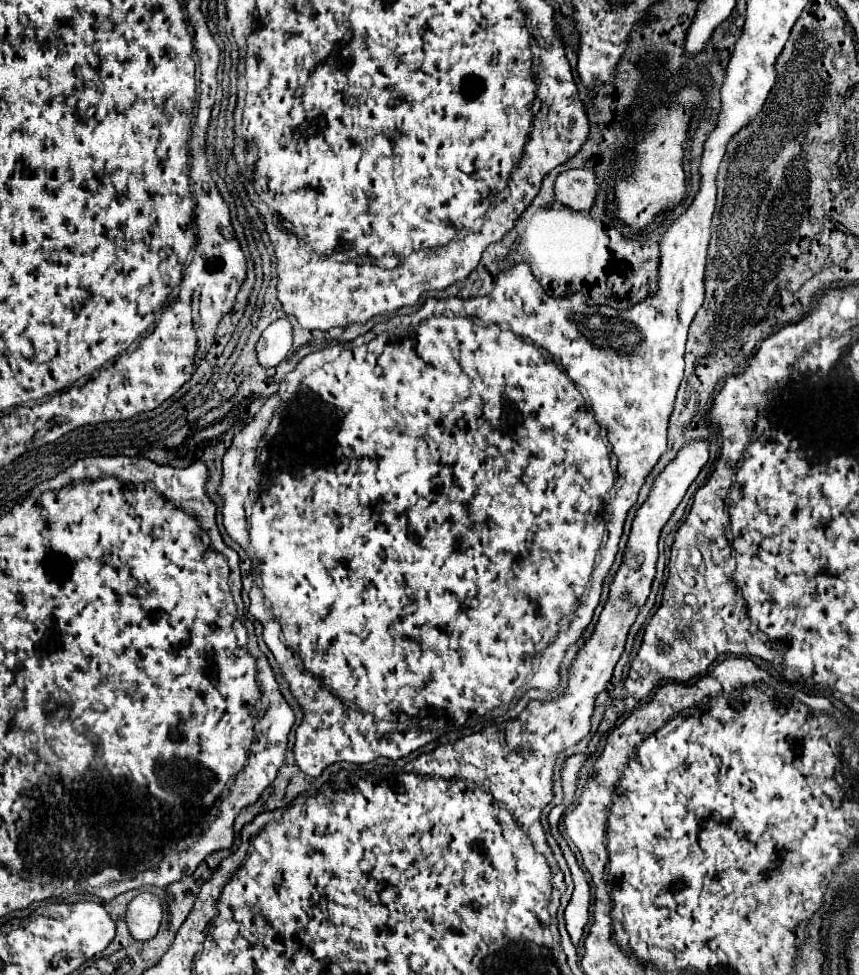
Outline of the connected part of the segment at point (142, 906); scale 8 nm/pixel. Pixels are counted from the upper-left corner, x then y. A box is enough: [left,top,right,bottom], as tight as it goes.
[125,896,163,942]

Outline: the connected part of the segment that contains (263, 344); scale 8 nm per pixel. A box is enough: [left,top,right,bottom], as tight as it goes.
[257,316,293,368]

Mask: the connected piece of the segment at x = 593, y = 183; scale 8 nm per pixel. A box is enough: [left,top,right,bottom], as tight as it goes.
[555,168,599,210]

